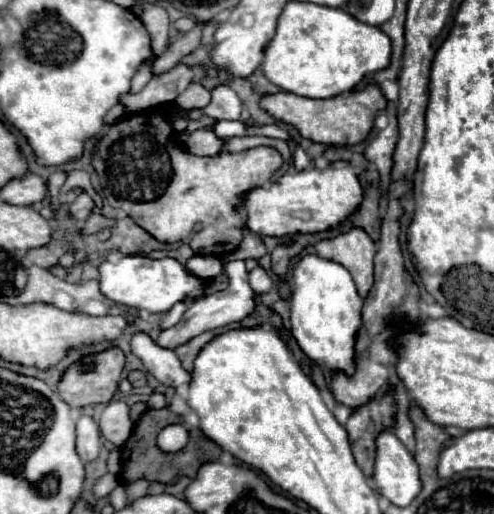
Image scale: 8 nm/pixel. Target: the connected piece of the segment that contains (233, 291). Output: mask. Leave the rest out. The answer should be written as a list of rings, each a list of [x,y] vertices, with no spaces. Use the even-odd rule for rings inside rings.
[[[230,261],[230,263],[224,265],[224,271],[228,273],[228,287],[224,291],[208,293],[206,297],[202,297],[194,305],[190,305],[178,325],[174,325],[172,329],[166,329],[166,331],[160,333],[158,345],[168,347],[168,349],[176,349],[178,345],[186,343],[188,339],[192,339],[192,337],[196,337],[204,331],[218,329],[218,327],[224,327],[224,325],[230,325],[230,323],[240,323],[242,319],[246,319],[254,311],[256,293],[248,283],[248,271],[244,267],[244,261]]]

